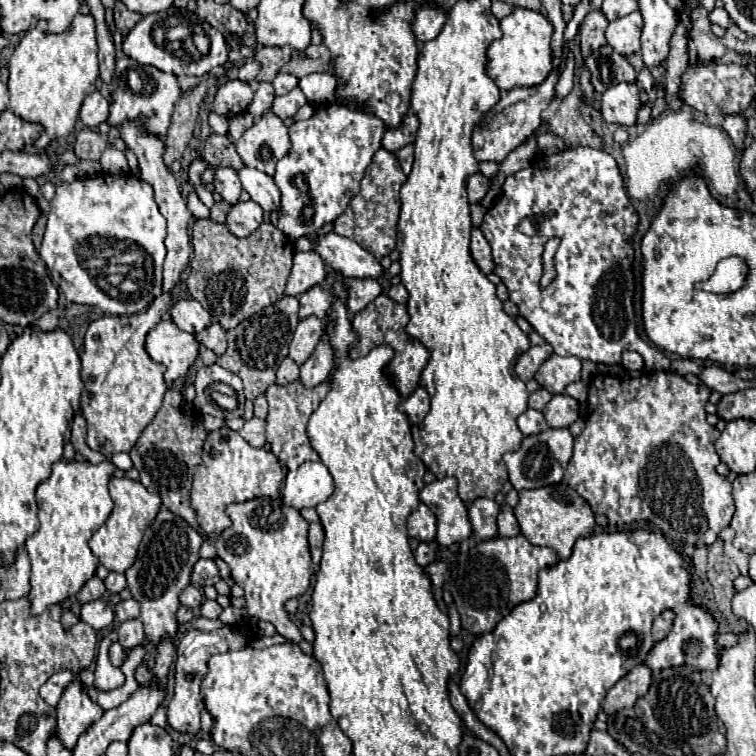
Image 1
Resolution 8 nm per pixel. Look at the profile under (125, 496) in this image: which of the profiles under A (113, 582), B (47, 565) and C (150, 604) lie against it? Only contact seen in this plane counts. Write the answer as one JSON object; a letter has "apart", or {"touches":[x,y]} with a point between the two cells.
{"A":{"touches":[117,571]},"B":{"touches":[103,523]},"C":{"touches":[142,538]}}

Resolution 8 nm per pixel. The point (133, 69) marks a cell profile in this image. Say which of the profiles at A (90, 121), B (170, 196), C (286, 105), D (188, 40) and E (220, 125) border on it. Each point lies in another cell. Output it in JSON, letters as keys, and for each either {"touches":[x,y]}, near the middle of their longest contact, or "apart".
{"A":{"touches":[108,111]},"B":{"touches":[143,124]},"C":"apart","D":{"touches":[150,65]},"E":"apart"}

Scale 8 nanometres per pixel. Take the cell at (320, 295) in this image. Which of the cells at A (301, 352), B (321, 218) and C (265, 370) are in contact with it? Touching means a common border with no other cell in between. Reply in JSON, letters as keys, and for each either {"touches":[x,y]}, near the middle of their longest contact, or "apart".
{"A":{"touches":[313,315]},"B":"apart","C":{"touches":[298,308]}}

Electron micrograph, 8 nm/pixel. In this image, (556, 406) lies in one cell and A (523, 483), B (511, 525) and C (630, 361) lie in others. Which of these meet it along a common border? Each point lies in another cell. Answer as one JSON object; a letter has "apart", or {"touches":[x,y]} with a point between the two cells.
{"A":{"touches":[560,427]},"B":"apart","C":"apart"}

